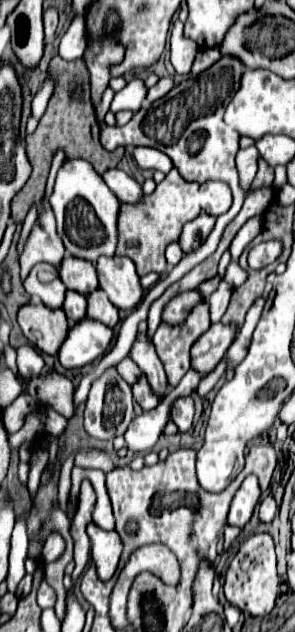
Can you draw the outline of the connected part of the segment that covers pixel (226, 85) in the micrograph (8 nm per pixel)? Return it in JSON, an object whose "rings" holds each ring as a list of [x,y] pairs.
{"rings":[[[222,56],[210,70],[202,72],[196,78],[188,78],[188,80],[180,82],[178,86],[174,86],[170,90],[170,94],[162,96],[160,100],[156,100],[152,104],[142,106],[138,112],[134,112],[132,120],[126,126],[120,126],[120,128],[118,126],[116,128],[102,126],[100,140],[106,150],[116,150],[118,146],[150,146],[150,148],[164,152],[172,160],[176,170],[182,172],[182,178],[186,178],[190,182],[222,180],[230,186],[232,196],[234,196],[230,212],[218,216],[216,226],[210,232],[208,240],[190,256],[186,254],[186,258],[188,258],[186,264],[200,264],[206,256],[210,256],[216,250],[224,228],[240,212],[242,202],[246,198],[246,192],[240,188],[240,178],[238,178],[238,170],[234,164],[236,152],[240,148],[238,146],[240,134],[236,130],[230,130],[222,120],[224,108],[228,106],[234,92],[238,90],[244,70],[246,68],[242,66],[240,60]]]}

